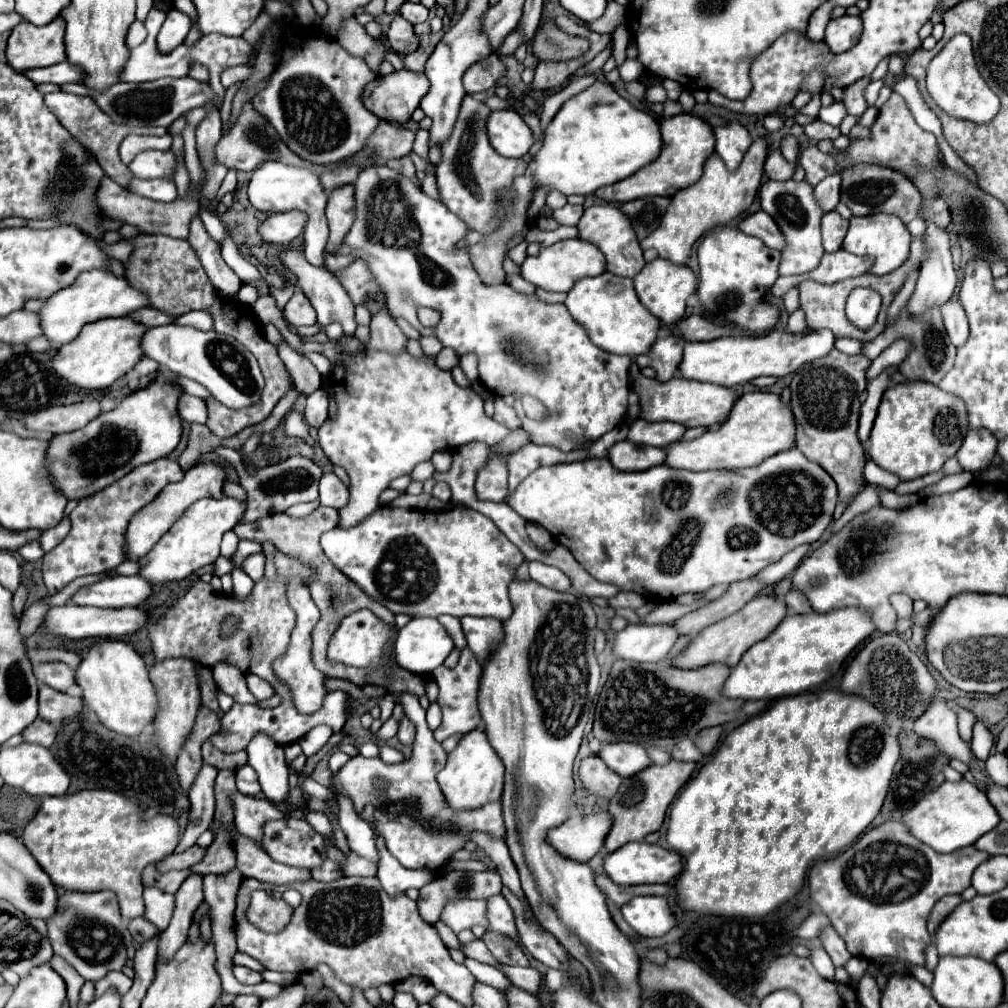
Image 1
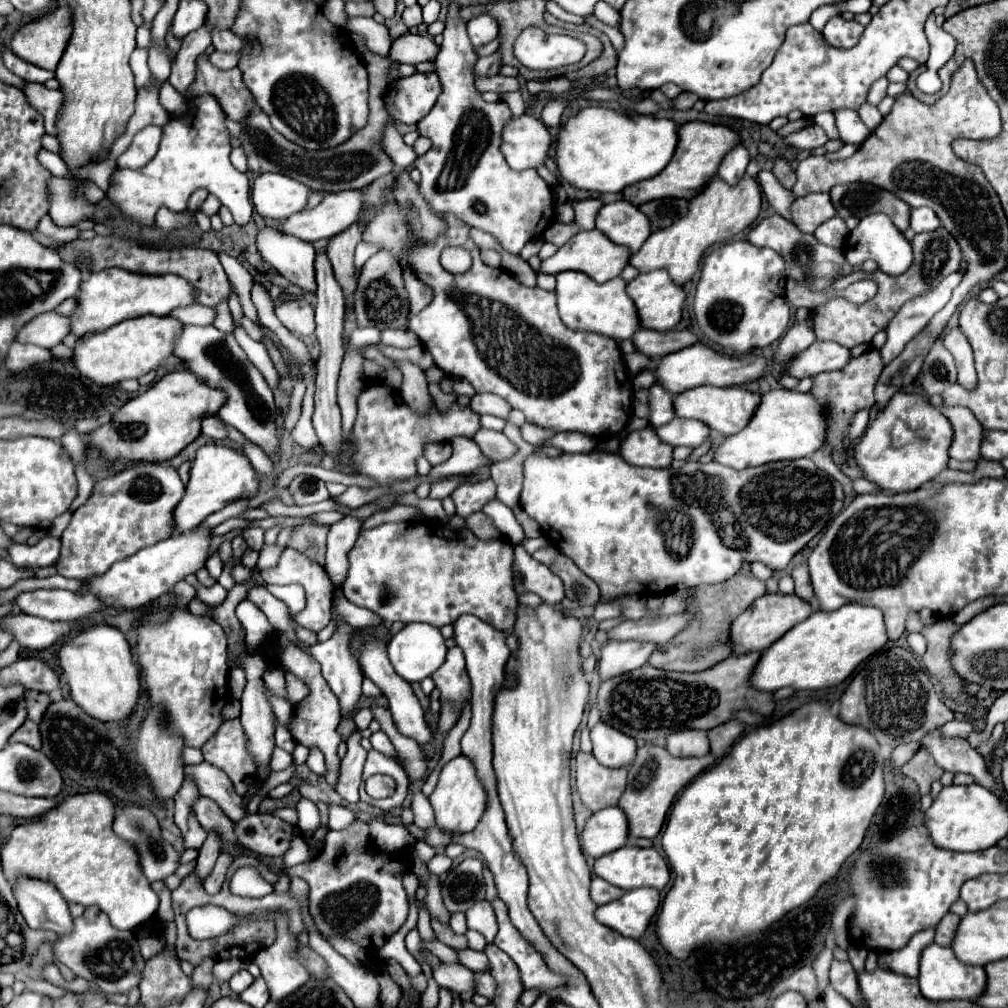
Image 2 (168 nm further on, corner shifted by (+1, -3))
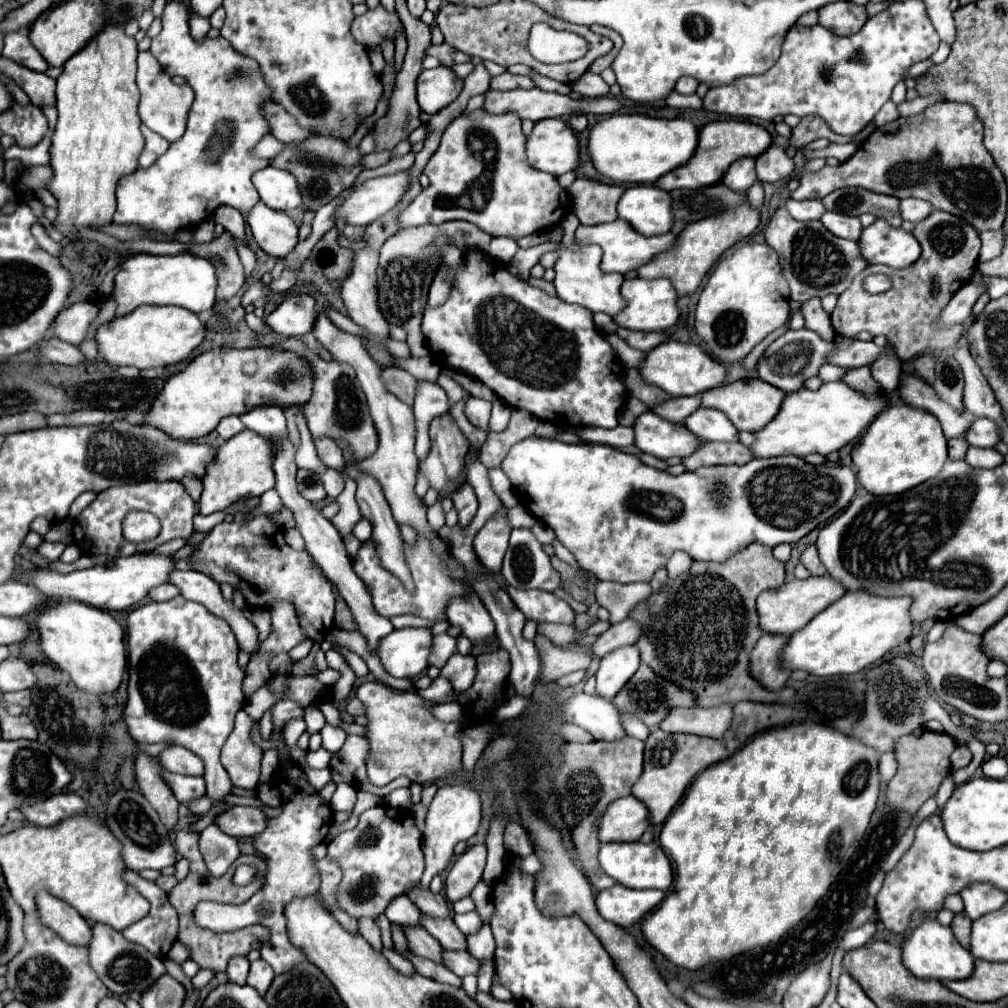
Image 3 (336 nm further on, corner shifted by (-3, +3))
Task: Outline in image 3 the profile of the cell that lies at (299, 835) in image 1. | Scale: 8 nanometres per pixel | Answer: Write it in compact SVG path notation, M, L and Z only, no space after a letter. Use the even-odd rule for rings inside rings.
M226 806L214 818L214 824L228 836L252 838L264 830L266 816L254 806Z

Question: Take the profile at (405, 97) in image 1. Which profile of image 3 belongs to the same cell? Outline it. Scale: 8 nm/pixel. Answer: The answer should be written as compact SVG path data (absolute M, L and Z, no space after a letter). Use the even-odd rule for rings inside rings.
M438 66L434 70L424 70L418 78L418 104L426 114L436 114L458 98L464 80L458 78L450 68Z

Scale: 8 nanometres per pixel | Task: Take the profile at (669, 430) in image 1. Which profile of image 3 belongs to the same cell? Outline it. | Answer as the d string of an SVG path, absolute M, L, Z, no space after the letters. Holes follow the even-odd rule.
M698 408L694 414L690 414L684 424L698 434L698 438L706 442L738 442L738 430L734 424L726 418L724 412L714 408Z

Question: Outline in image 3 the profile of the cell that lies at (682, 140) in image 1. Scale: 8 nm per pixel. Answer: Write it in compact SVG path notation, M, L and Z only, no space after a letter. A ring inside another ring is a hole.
M718 120L710 122L700 130L700 142L698 150L692 156L690 162L684 166L672 170L670 174L664 174L656 186L662 190L676 190L676 188L702 188L702 186L712 186L718 184L724 176L724 172L730 168L732 162L740 158L756 158L758 154L766 152L772 144L772 136L766 128L752 124L752 122L740 122L740 120Z

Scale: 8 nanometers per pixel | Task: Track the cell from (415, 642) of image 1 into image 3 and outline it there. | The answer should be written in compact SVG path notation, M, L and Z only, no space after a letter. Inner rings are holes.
M402 628L402 630L392 630L388 636L380 638L378 642L378 658L384 666L384 670L394 676L394 678L414 678L422 674L428 668L428 654L430 654L430 638L432 632L426 628Z

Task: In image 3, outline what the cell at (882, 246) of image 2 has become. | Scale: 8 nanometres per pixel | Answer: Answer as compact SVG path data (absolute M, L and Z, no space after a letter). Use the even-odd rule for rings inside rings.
M876 220L872 226L864 228L858 240L862 256L870 264L886 264L890 268L908 268L920 258L920 244L902 228L892 228L888 222Z

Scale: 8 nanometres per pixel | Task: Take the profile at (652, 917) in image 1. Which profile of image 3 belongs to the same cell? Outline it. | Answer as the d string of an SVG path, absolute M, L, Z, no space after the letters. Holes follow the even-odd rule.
M614 884L612 888L596 894L596 908L602 918L626 928L652 912L662 900L662 890L632 890L622 884Z

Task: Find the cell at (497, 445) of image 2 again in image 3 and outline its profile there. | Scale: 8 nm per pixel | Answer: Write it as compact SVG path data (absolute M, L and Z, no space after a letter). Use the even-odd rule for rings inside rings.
M468 396L468 398L466 398L466 404L464 404L464 414L466 414L466 418L468 418L474 426L486 430L488 418L490 418L490 408L492 408L492 404L490 404L488 400Z

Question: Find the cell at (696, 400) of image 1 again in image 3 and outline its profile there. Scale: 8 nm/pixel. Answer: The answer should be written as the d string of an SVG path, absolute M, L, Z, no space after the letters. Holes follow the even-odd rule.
M746 378L746 380L726 384L726 386L718 386L716 390L708 390L706 394L702 394L702 406L722 410L740 432L742 430L758 432L770 422L770 418L774 418L778 414L784 396L786 396L786 392L762 382L760 378Z

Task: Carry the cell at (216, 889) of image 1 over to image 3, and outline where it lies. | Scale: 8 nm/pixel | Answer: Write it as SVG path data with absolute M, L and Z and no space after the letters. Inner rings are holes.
M210 824L206 830L200 832L198 846L208 870L214 876L222 876L240 854L236 838L222 834L214 824Z

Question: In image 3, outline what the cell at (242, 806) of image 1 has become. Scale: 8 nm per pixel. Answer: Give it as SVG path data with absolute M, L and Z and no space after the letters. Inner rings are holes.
M168 746L158 754L160 764L166 770L174 770L178 774L198 774L202 776L202 760L194 758L194 754L190 754L190 750L186 750L184 746Z

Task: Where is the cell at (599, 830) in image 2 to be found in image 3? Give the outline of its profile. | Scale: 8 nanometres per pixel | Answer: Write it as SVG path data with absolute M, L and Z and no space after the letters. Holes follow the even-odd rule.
M618 798L602 816L600 842L636 842L648 826L650 814L638 798Z

